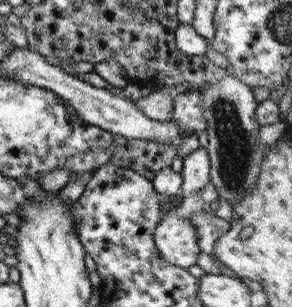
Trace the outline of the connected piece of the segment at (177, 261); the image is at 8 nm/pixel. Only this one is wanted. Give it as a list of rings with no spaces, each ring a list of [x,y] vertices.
[[[179,209],[169,210],[159,220],[152,238],[159,255],[171,265],[188,268],[196,264],[200,252],[196,231]]]

